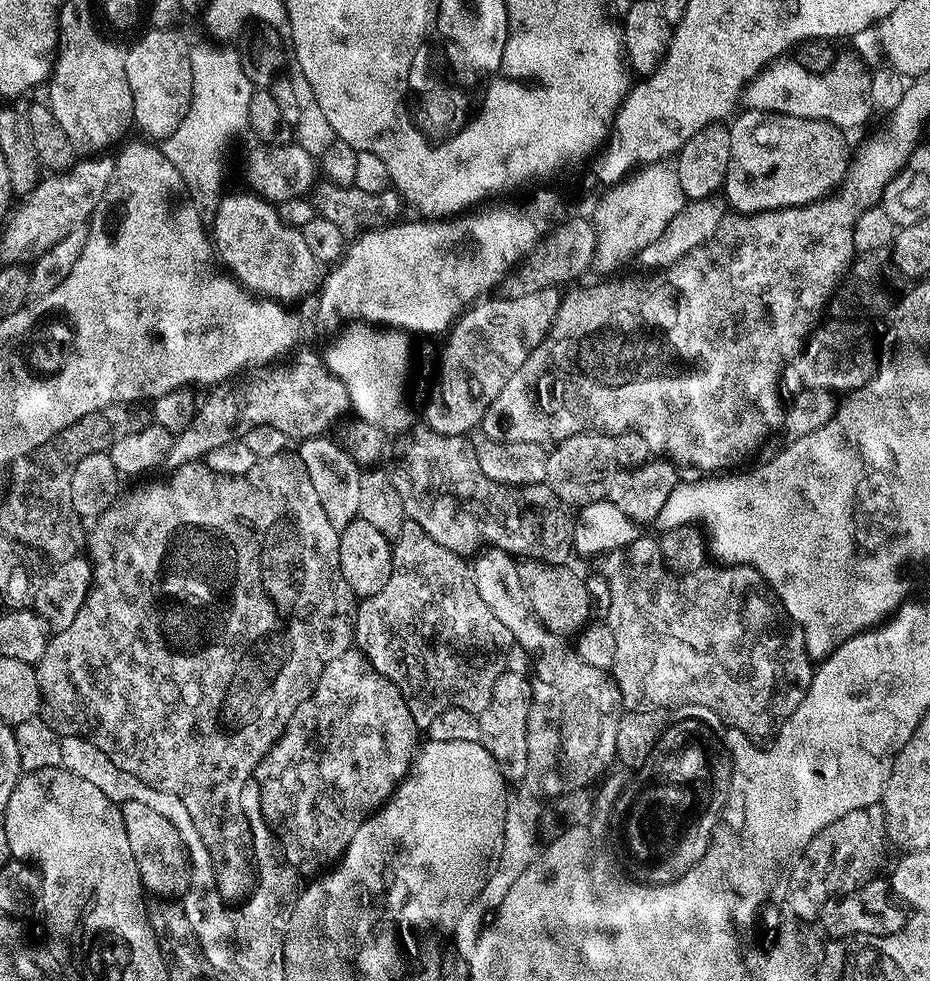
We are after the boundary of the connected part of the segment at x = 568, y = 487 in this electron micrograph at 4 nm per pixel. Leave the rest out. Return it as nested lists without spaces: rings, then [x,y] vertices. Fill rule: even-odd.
[[[579,432],[549,451],[546,483],[562,503],[579,510],[607,497],[610,478],[614,478],[617,471],[612,436],[603,432]]]

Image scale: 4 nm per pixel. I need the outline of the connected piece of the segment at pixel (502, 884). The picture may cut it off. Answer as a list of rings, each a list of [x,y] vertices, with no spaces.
[[[531,791],[529,792],[520,792],[517,796],[515,793],[508,797],[508,809],[504,823],[504,845],[500,851],[500,861],[492,869],[486,886],[482,886],[482,890],[473,898],[470,906],[466,906],[466,910],[458,918],[454,933],[454,947],[459,952],[471,953],[472,947],[480,938],[480,931],[484,929],[486,921],[500,907],[502,898],[506,894],[510,894],[510,886],[514,886],[514,882],[518,882],[518,878],[537,858],[536,839],[540,836],[539,802],[541,803],[541,801]]]

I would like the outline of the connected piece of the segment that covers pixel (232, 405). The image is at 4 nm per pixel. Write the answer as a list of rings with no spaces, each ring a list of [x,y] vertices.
[[[319,359],[298,360],[294,364],[284,363],[288,362],[276,362],[268,367],[249,367],[247,371],[237,375],[231,382],[209,391],[212,393],[205,400],[203,397],[202,403],[197,407],[192,425],[173,439],[166,461],[167,467],[170,466],[169,469],[175,470],[184,464],[203,461],[210,449],[239,441],[248,431],[258,426],[269,424],[272,427],[277,427],[278,430],[282,430],[289,441],[292,439],[293,442],[299,442],[325,435],[331,424],[339,425],[349,415],[352,400],[348,397],[348,387],[337,376],[334,376],[324,363]]]

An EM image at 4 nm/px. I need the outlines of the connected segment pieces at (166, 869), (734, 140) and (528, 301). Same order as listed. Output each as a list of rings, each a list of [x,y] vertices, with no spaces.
[[[126,802],[120,805],[122,822],[126,822],[126,838],[130,838],[130,850],[134,854],[134,862],[138,862],[140,877],[145,889],[156,898],[180,898],[188,890],[188,851],[184,848],[182,838],[178,838],[178,830],[166,822],[156,811],[150,810],[143,802]]]
[[[744,110],[741,113],[740,117],[737,115],[731,121],[728,128],[730,162],[722,185],[722,196],[724,192],[725,198],[728,199],[727,207],[732,207],[729,209],[733,213],[769,212],[771,208],[803,206],[823,197],[825,193],[843,182],[850,163],[850,148],[848,152],[848,144],[844,141],[845,133],[841,129],[825,120],[798,118],[790,114],[751,110]]]
[[[547,288],[546,290],[534,290],[534,294],[522,294],[521,296],[506,296],[503,294],[497,295],[497,300],[488,300],[492,298],[480,298],[471,306],[464,309],[459,316],[456,317],[451,328],[448,329],[443,337],[444,345],[440,348],[440,369],[436,372],[436,389],[432,392],[432,397],[428,400],[428,405],[425,406],[424,412],[422,408],[423,423],[430,430],[434,430],[438,434],[446,434],[447,436],[462,436],[467,437],[468,432],[472,432],[484,420],[484,415],[489,415],[493,402],[498,398],[498,394],[502,394],[502,386],[506,386],[506,382],[510,382],[510,378],[514,374],[514,370],[518,370],[518,366],[522,366],[522,362],[526,362],[526,358],[530,358],[530,354],[537,348],[538,345],[546,338],[546,334],[552,329],[554,318],[560,309],[560,301],[562,292],[560,288]]]

